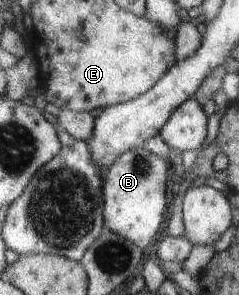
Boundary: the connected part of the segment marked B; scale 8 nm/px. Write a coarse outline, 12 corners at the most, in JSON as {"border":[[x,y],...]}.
{"border":[[146,146],[105,173],[106,228],[148,248],[168,212],[168,159]]}

